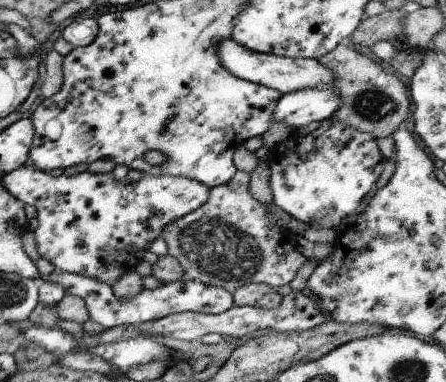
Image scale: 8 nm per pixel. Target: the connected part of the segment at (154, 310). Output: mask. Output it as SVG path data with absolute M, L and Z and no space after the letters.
M55 269L45 275L38 273L38 283L49 282L63 289L65 295L75 296L84 301L88 316L101 327L112 328L120 325L131 325L150 322L179 312L197 312L198 314L218 314L227 311L233 305L232 294L225 288L202 284L197 280L181 279L159 286L152 290L142 289L136 296L129 300L116 297L114 288L98 282L96 279L88 278L79 274L70 274L56 271Z

